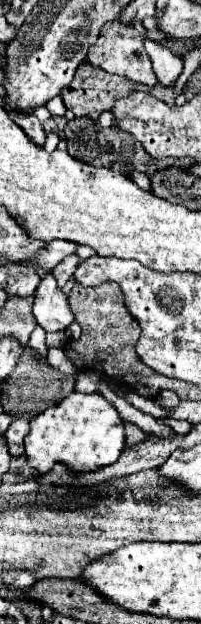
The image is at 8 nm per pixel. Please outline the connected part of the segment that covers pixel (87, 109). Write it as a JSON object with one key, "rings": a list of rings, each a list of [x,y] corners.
{"rings":[[[81,63],[81,67],[77,69],[75,73],[75,79],[71,81],[71,85],[67,85],[63,91],[61,91],[61,97],[63,97],[63,103],[67,109],[71,109],[75,113],[75,117],[91,117],[91,119],[99,119],[99,115],[103,111],[109,111],[113,107],[113,103],[117,99],[123,99],[127,97],[129,93],[133,91],[145,91],[145,93],[151,93],[159,99],[163,99],[165,103],[175,103],[175,85],[171,87],[165,87],[161,83],[157,83],[155,87],[149,87],[149,85],[139,85],[127,77],[119,77],[119,75],[113,75],[113,73],[107,73],[103,71],[101,67],[95,67],[91,63]]]}

